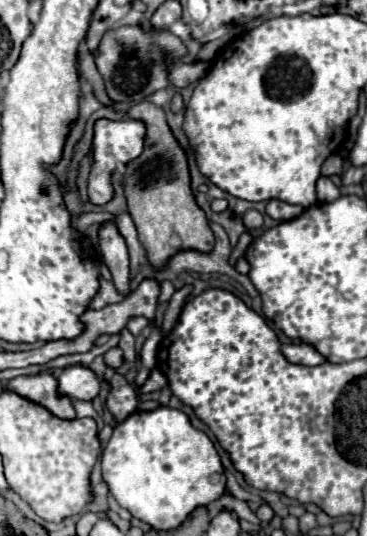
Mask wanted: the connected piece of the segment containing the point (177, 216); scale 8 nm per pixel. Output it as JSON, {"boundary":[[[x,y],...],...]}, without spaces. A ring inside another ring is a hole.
{"boundary":[[[145,100],[141,104],[131,106],[127,114],[133,120],[141,120],[147,128],[143,154],[139,154],[139,158],[127,164],[123,190],[127,198],[127,210],[135,222],[149,264],[157,270],[163,270],[169,258],[179,250],[195,250],[203,254],[211,252],[215,238],[205,218],[205,212],[197,206],[195,196],[191,192],[187,154],[173,136],[165,120],[165,112],[159,106]]]}

